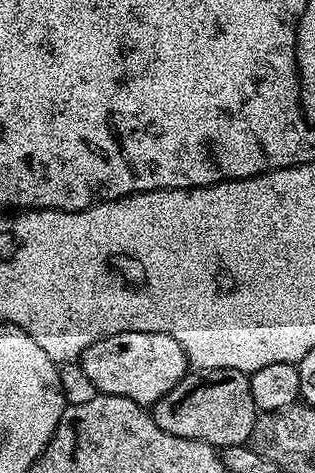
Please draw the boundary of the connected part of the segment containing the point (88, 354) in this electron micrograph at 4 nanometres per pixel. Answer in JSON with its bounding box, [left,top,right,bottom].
[79,332,191,406]

